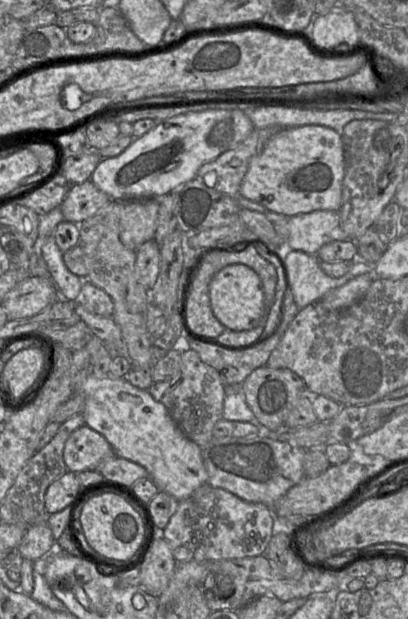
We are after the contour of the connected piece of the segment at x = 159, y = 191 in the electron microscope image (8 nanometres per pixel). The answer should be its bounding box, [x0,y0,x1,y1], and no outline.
[90,109,254,200]

